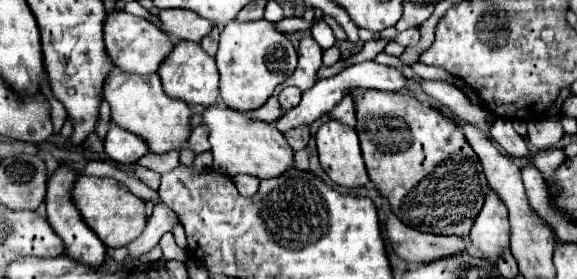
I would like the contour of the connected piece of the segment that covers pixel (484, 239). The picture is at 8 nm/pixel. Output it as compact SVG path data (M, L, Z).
M489 192L485 198L485 206L475 218L471 228L471 242L485 254L489 262L497 262L505 248L509 248L509 218L507 208Z

